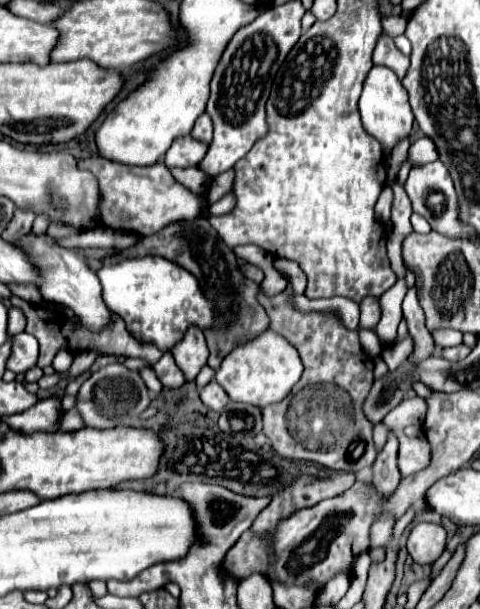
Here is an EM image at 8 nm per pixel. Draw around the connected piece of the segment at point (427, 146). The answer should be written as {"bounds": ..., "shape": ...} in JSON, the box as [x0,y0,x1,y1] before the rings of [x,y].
{"bounds":[408,137,438,165],"shape":[[[422,137],[414,141],[414,145],[410,145],[408,155],[410,155],[412,165],[424,165],[438,159],[438,147],[430,141],[430,137]]]}

